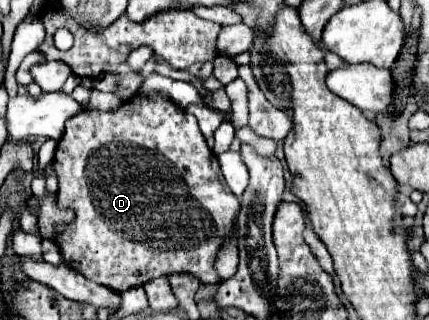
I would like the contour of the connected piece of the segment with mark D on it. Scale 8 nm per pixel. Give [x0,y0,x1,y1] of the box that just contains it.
[52,93,240,293]

